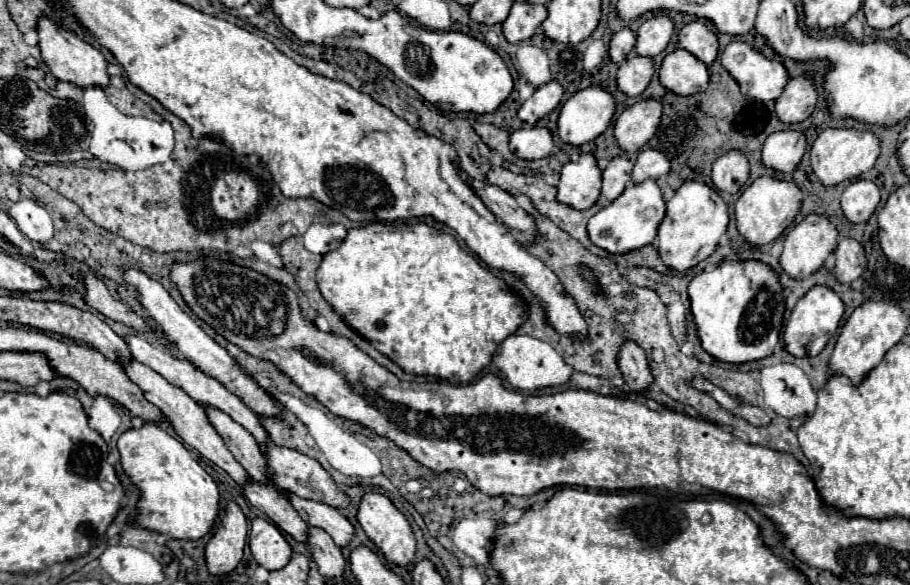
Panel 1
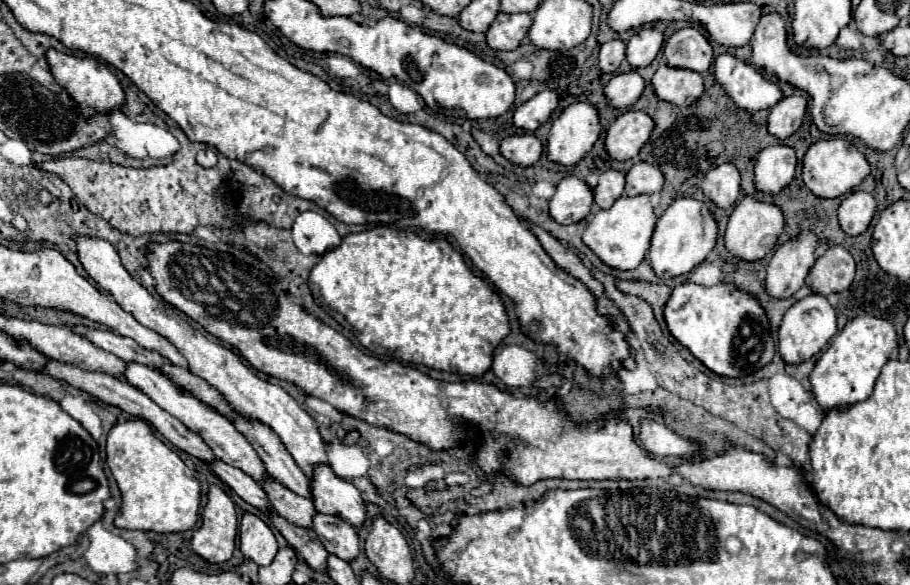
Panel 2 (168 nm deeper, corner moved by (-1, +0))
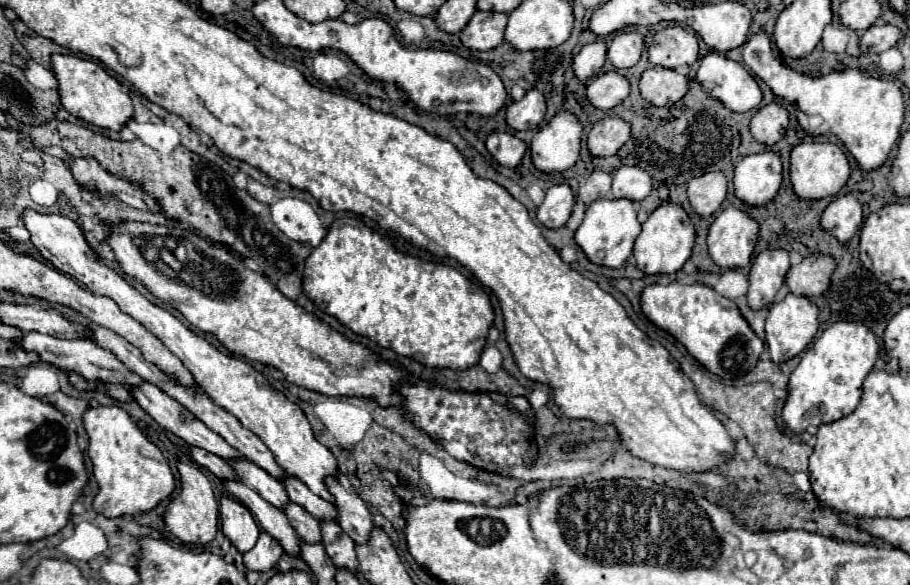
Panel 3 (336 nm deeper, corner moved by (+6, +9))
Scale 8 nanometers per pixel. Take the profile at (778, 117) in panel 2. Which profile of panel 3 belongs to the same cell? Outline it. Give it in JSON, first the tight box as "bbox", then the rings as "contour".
{"bbox":[749,103,789,145],"contour":[[[771,103],[771,105],[761,107],[753,115],[753,119],[749,123],[749,129],[751,129],[751,135],[755,137],[757,143],[775,145],[777,141],[781,141],[785,137],[787,125],[789,125],[787,111],[781,105]]]}

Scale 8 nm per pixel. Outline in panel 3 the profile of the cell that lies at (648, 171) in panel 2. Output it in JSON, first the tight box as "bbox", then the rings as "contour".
{"bbox":[611,167,651,203],"contour":[[[619,167],[613,175],[611,195],[615,199],[629,199],[633,203],[643,201],[651,193],[651,177],[639,167]]]}

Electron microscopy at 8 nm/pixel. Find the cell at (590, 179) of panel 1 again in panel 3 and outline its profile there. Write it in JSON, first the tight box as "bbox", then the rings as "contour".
{"bbox":[537,185,573,229],"contour":[[[555,185],[547,189],[545,201],[537,209],[537,219],[547,227],[547,229],[559,229],[567,223],[573,211],[573,191],[569,185]]]}

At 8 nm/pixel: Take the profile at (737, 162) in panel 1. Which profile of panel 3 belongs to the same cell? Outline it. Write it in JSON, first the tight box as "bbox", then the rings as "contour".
{"bbox":[687,173,727,217],"contour":[[[705,173],[689,181],[687,195],[695,213],[709,217],[721,207],[727,195],[727,179],[723,173]]]}

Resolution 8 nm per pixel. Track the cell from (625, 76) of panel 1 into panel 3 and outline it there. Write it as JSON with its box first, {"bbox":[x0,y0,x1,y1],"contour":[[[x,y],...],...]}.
{"bbox":[587,71,629,109],"contour":[[[615,71],[597,75],[587,85],[587,99],[597,109],[611,109],[623,103],[627,95],[629,95],[629,81]]]}

